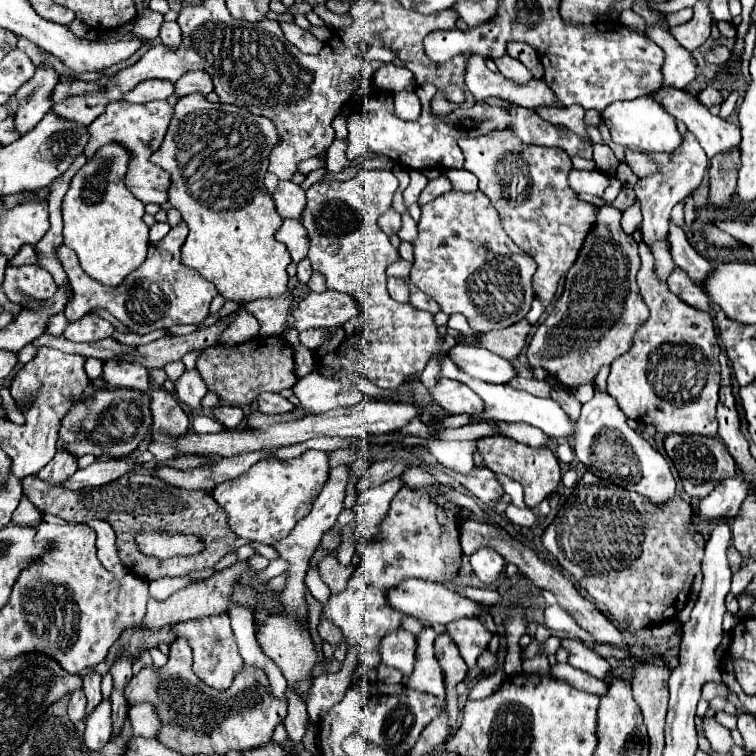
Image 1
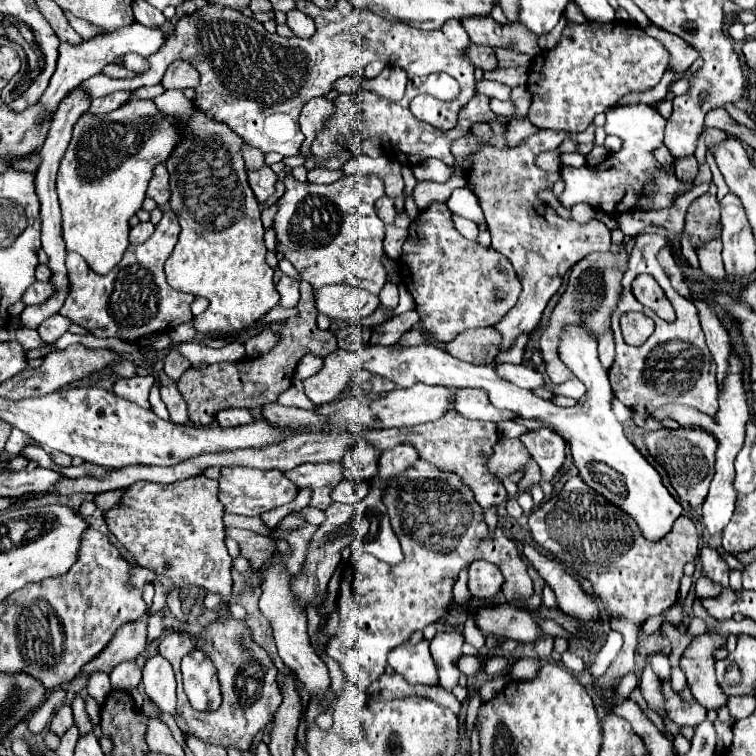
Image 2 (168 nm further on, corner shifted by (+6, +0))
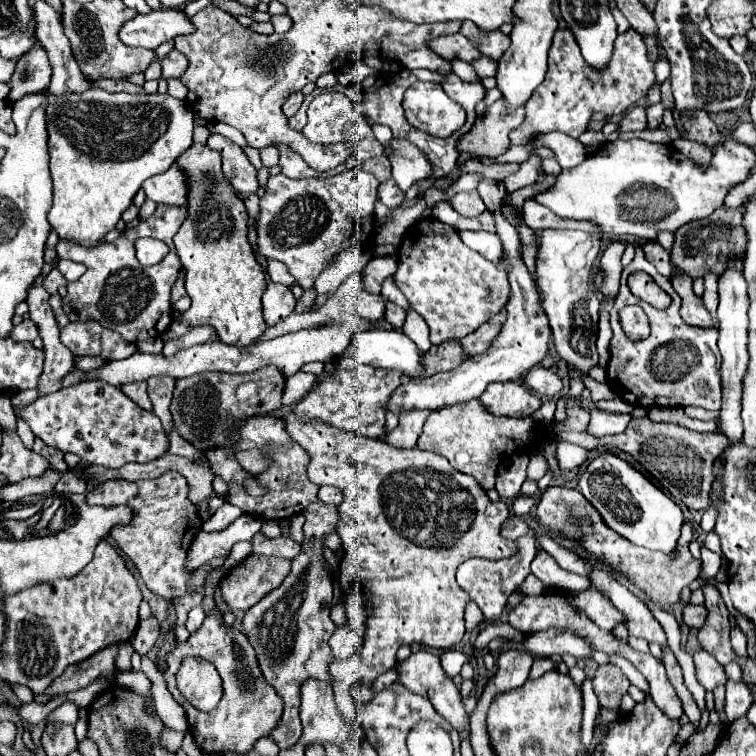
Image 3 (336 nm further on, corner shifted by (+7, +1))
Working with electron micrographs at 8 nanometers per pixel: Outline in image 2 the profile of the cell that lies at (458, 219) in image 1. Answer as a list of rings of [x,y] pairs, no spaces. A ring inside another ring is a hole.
[[[431,203],[421,217],[425,221],[427,229],[427,245],[419,245],[417,239],[411,237],[411,227],[409,227],[409,237],[403,245],[403,253],[399,259],[399,269],[403,283],[407,291],[413,295],[417,303],[417,311],[421,315],[421,327],[425,333],[431,333],[433,339],[449,343],[455,339],[459,333],[475,327],[489,327],[499,323],[517,303],[517,297],[521,293],[521,281],[507,257],[501,253],[493,251],[491,247],[483,247],[477,241],[465,239],[453,225],[453,215],[447,209],[445,203]]]

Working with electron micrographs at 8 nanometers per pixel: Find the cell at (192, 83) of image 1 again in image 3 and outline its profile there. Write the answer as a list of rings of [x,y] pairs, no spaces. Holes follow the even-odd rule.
[[[178,50],[168,52],[162,58],[162,78],[180,78],[182,72],[186,70],[186,56]]]

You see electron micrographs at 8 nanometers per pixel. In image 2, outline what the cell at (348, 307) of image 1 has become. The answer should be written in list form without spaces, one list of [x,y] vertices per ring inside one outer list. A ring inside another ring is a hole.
[[[325,285],[315,289],[315,307],[329,319],[365,319],[377,307],[379,299],[359,287],[351,285]]]

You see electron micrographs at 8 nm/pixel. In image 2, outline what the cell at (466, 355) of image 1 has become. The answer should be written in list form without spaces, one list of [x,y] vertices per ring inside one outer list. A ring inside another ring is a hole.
[[[499,363],[495,365],[495,373],[503,377],[505,381],[523,387],[523,389],[537,389],[543,385],[543,377],[539,371],[529,369],[525,365],[511,365],[511,363]]]

